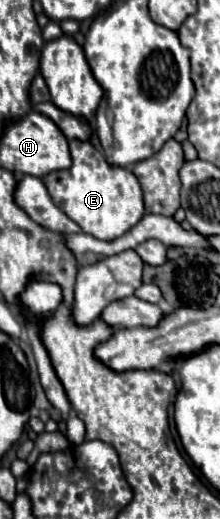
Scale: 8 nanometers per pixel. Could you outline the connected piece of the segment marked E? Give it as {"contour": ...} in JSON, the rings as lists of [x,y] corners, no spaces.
{"contour":[[[71,140],[73,164],[67,170],[51,172],[43,178],[55,204],[75,220],[85,234],[91,234],[103,242],[113,242],[129,232],[145,214],[143,192],[129,168],[107,164],[105,156],[89,142]]]}

